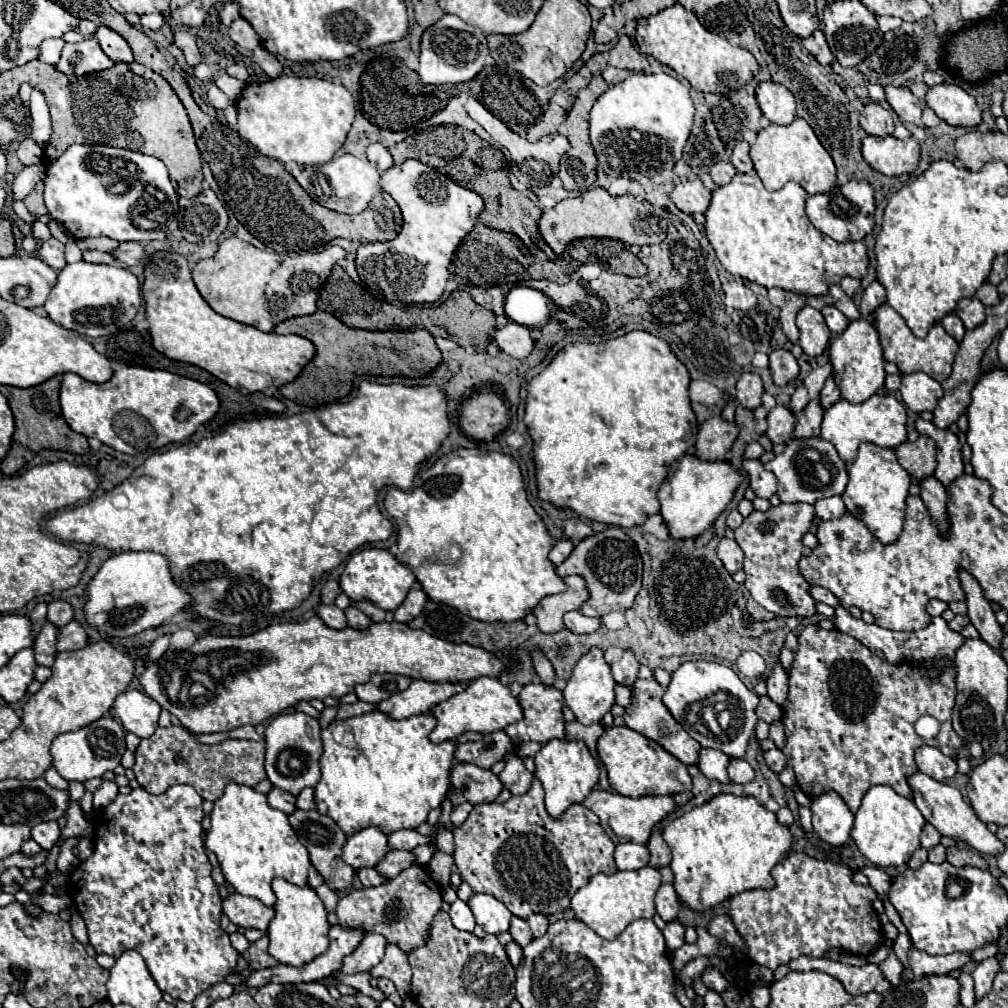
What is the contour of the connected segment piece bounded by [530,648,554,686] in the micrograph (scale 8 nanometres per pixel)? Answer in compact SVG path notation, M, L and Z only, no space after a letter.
M536 648L536 650L532 650L530 652L530 656L532 656L532 664L534 664L534 668L536 668L536 672L538 672L538 676L540 676L540 680L544 682L544 684L552 684L552 680L554 680L554 668L552 668L552 664L550 664L550 660L544 656L544 652L540 650L540 648Z

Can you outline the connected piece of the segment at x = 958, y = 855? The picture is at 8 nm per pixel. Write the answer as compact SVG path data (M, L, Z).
M954 846L954 848L948 848L946 852L948 852L946 860L950 864L954 864L954 866L976 866L976 868L982 868L982 870L988 868L986 860L972 848L958 848L958 846Z

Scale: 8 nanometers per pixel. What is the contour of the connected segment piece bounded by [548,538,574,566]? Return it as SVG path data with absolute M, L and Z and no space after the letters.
M562 538L562 540L556 542L556 546L554 546L552 552L548 554L548 558L550 558L556 566L560 566L560 564L570 556L572 550L574 550L574 542L570 542L568 538Z

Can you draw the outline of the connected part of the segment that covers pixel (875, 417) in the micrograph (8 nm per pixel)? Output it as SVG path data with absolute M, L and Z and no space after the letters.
M878 392L860 404L840 400L826 408L820 436L836 446L840 458L846 464L852 464L862 442L874 442L884 448L896 448L906 440L906 408L890 392Z

